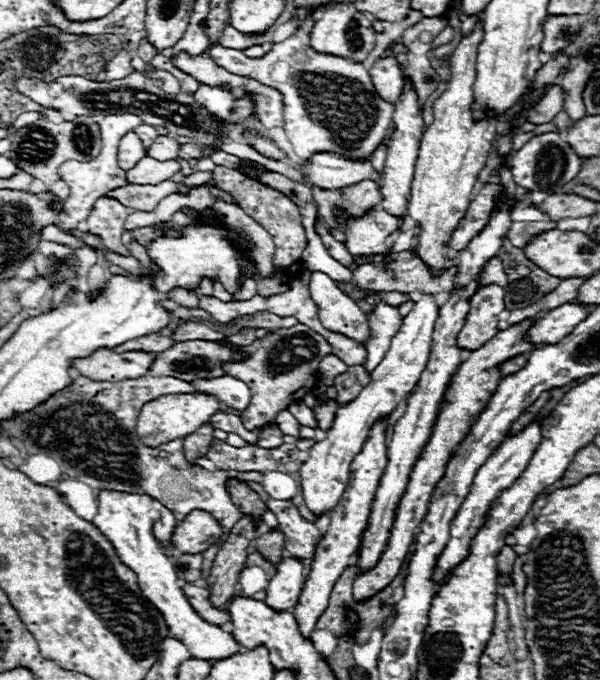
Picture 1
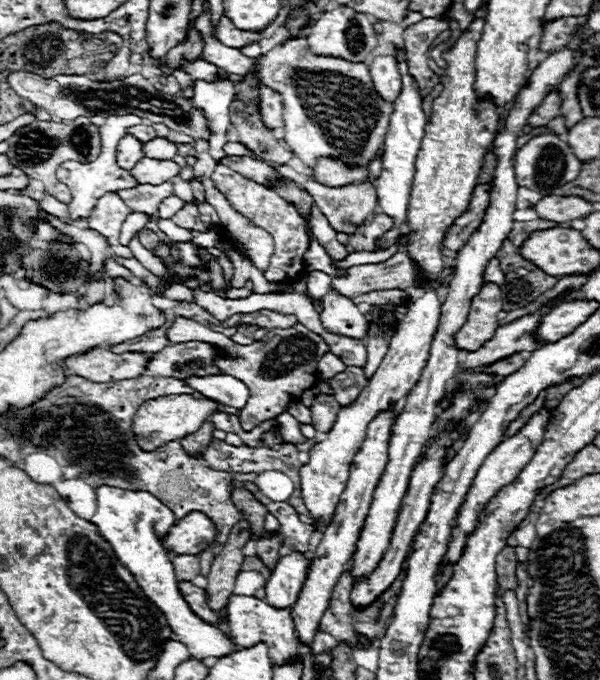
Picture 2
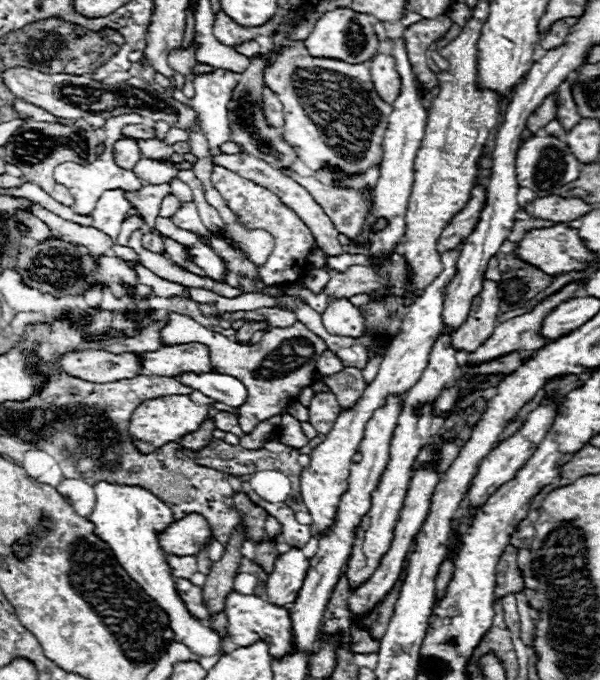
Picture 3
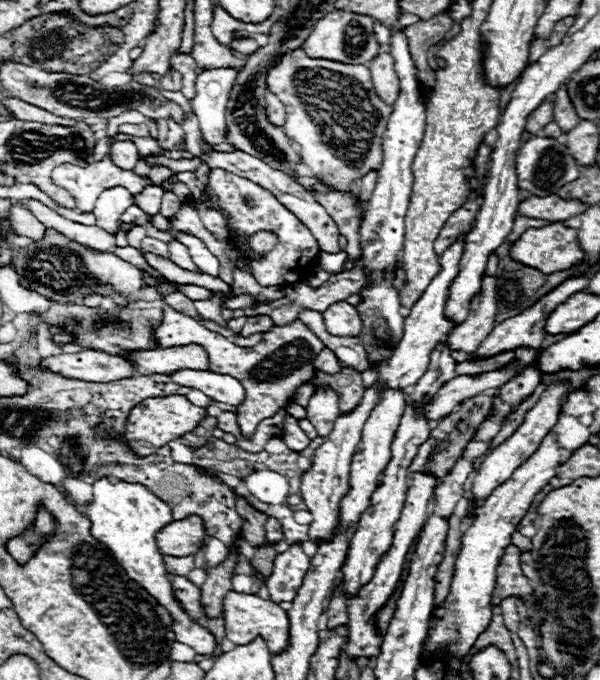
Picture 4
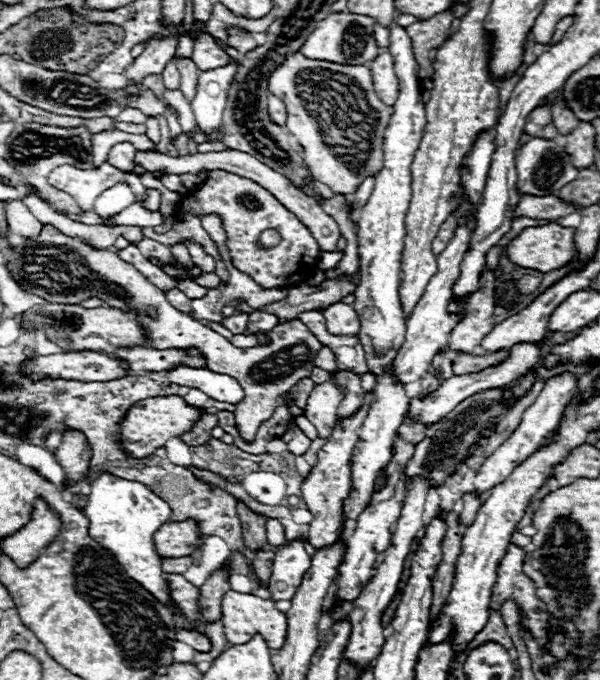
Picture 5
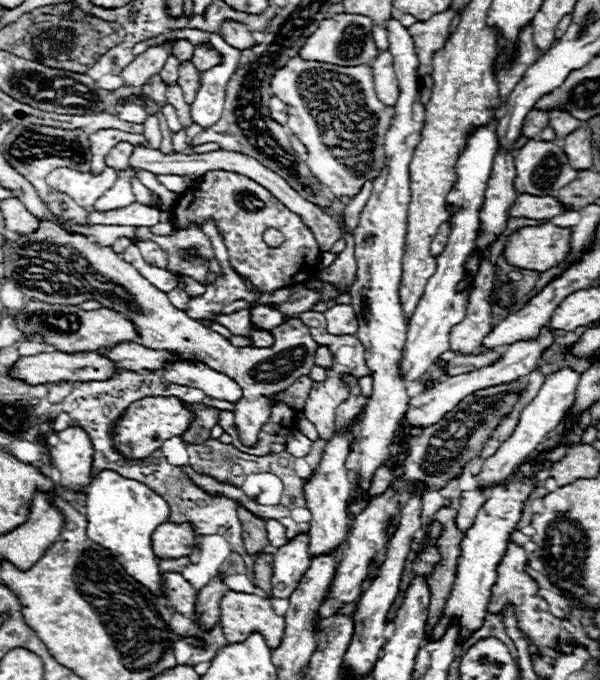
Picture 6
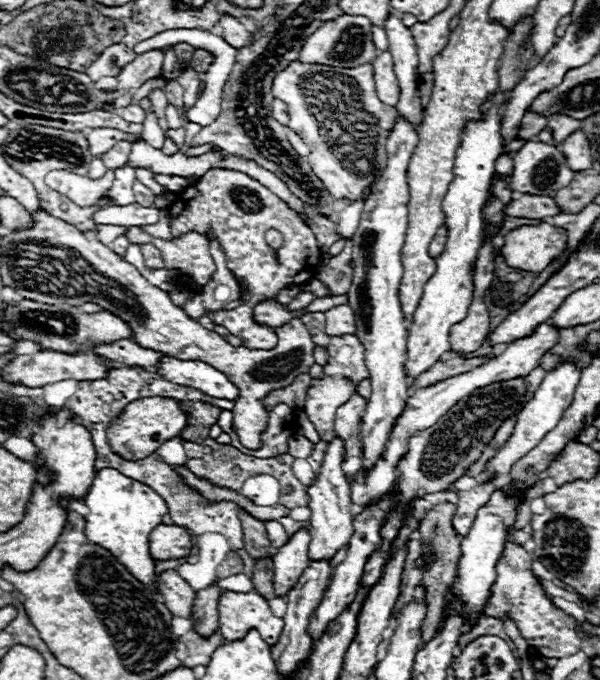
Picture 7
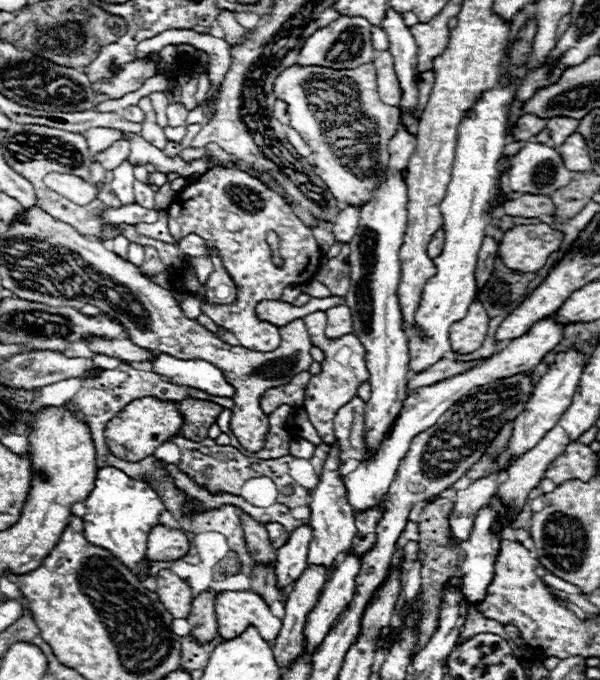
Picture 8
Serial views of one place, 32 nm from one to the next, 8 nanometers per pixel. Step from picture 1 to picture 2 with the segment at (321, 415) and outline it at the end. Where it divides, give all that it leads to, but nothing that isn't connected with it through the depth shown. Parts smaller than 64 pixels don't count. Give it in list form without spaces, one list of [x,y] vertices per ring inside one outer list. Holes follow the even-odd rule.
[[[320,394],[314,398],[312,406],[310,406],[312,414],[314,414],[314,428],[320,432],[328,432],[336,420],[336,414],[340,410],[336,398]]]

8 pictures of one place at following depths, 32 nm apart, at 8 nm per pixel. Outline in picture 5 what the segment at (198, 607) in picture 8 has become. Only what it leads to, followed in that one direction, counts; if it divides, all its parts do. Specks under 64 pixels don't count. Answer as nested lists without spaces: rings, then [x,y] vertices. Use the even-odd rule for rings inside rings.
[[[222,566],[210,574],[206,584],[200,588],[200,610],[202,618],[208,622],[218,620],[222,614],[222,596],[230,590],[230,574],[228,568]]]

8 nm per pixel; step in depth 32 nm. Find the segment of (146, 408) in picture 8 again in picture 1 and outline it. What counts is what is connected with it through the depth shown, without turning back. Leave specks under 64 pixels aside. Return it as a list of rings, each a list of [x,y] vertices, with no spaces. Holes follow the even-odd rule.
[[[202,392],[168,394],[162,398],[156,398],[154,402],[148,402],[142,408],[140,418],[138,418],[138,434],[148,446],[158,446],[162,442],[168,442],[174,438],[184,438],[184,436],[192,434],[200,426],[208,424],[210,418],[218,412],[220,412],[220,400],[210,394],[202,394]]]

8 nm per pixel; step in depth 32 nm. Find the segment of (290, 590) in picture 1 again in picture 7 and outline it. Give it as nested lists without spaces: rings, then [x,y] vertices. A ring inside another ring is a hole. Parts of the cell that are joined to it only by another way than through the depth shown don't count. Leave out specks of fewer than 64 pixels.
[[[298,530],[278,552],[274,554],[274,592],[284,598],[296,586],[302,572],[310,566],[306,548],[310,544],[308,530]]]

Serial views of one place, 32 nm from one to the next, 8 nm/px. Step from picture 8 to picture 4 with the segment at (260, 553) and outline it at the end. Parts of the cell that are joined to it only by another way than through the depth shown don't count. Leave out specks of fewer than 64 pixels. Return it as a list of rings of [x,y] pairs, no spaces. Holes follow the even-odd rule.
[[[236,496],[236,510],[238,514],[242,514],[242,536],[246,542],[254,544],[254,546],[260,546],[262,542],[266,542],[266,530],[264,530],[264,524],[266,524],[266,514],[252,508],[242,496]]]

